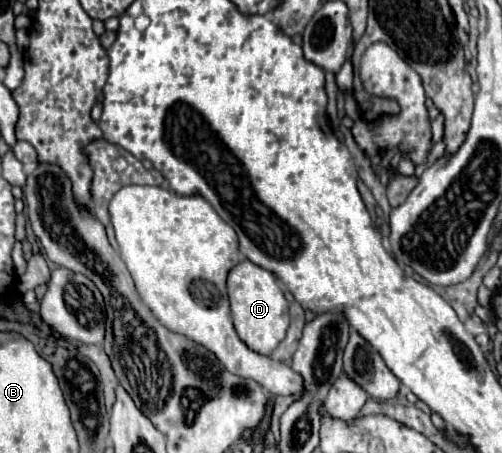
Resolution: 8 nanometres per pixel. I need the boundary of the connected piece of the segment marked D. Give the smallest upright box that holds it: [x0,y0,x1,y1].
[227,259,289,355]

